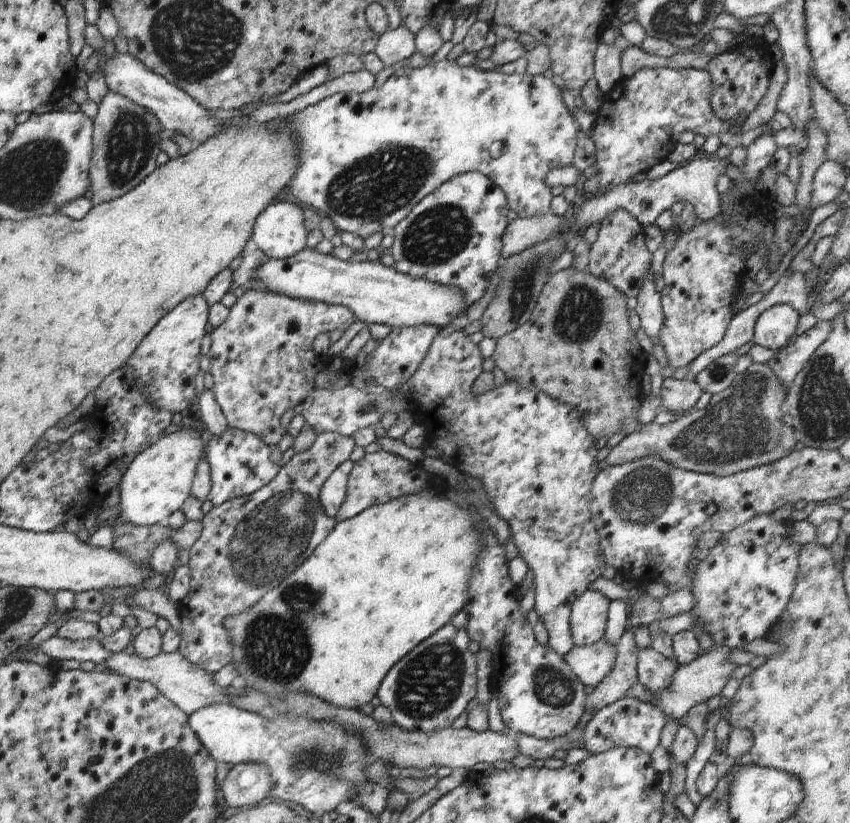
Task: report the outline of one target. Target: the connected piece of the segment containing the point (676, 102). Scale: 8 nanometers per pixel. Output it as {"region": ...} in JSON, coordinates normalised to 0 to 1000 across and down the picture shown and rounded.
{"region":[[[779,81],[773,84],[755,84],[744,95],[724,100],[718,112],[708,114],[708,130],[702,135],[698,151],[695,170],[700,177],[700,200],[705,204],[705,214],[685,219],[682,226],[704,237],[721,226],[744,220],[744,214],[754,209],[761,209],[771,199],[785,194],[788,179],[794,177],[802,159],[811,158],[818,164],[847,165],[860,158],[861,149],[847,146],[836,134],[834,119],[836,118],[836,92],[831,84],[789,84]]]}

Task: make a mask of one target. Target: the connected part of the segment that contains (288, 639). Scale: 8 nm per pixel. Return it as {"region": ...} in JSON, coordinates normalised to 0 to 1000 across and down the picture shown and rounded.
{"region":[[[496,594],[489,600],[434,615],[419,627],[396,635],[384,656],[369,667],[367,676],[327,712],[314,719],[301,734],[281,747],[266,751],[265,762],[272,775],[273,804],[279,818],[287,824],[289,834],[311,842],[320,851],[336,842],[365,842],[406,861],[421,861],[426,855],[433,855],[444,844],[449,825],[464,806],[481,793],[493,780],[529,757],[532,750],[546,739],[551,727],[552,705],[556,701],[555,696],[567,668],[566,649],[561,645],[559,632],[552,620],[539,615],[525,601],[512,599],[508,594]]]}

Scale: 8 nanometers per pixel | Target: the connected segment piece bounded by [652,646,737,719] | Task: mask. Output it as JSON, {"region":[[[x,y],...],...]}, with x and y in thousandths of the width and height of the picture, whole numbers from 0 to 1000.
{"region":[[[842,785],[833,793],[822,795],[814,804],[798,809],[792,826],[788,827],[789,832],[778,842],[767,842],[773,851],[773,855],[767,858],[774,858],[786,872],[801,874],[809,868],[814,858],[845,846],[849,841],[849,836],[854,834],[854,829],[859,826],[859,819],[867,810],[864,804],[856,801],[856,795],[861,790],[859,786]]]}

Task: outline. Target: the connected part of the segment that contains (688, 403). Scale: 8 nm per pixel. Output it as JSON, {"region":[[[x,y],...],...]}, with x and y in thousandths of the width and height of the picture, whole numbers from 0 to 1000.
{"region":[[[785,458],[780,461],[776,480],[780,488],[779,498],[787,498],[791,503],[814,501],[827,475],[816,462],[802,462]]]}

